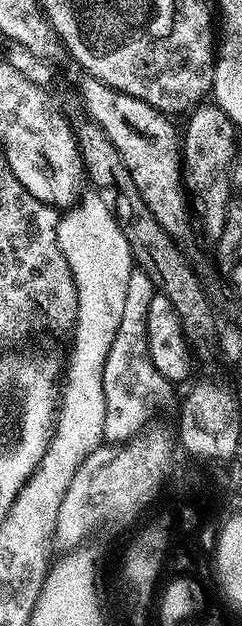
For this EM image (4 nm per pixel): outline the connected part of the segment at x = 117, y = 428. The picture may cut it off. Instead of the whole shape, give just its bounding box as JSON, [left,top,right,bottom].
[102,268,173,444]

